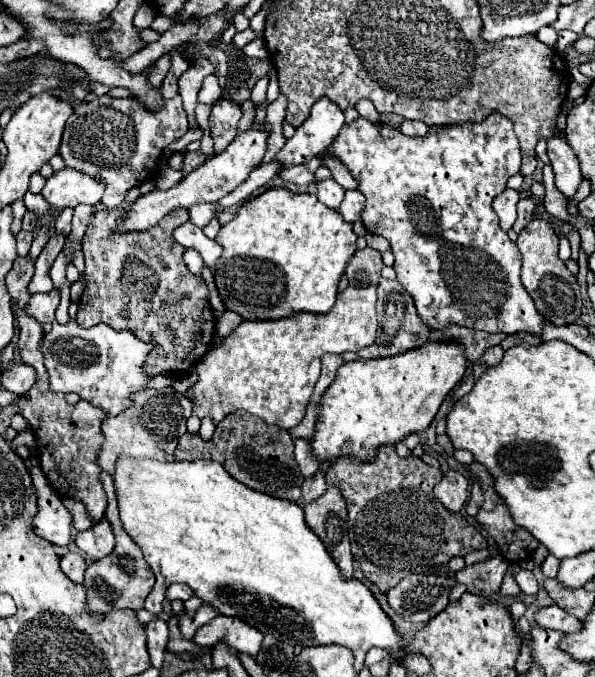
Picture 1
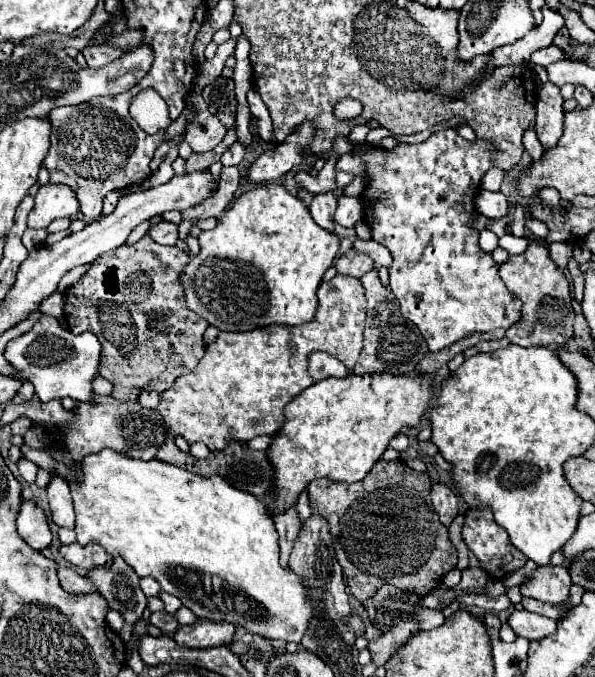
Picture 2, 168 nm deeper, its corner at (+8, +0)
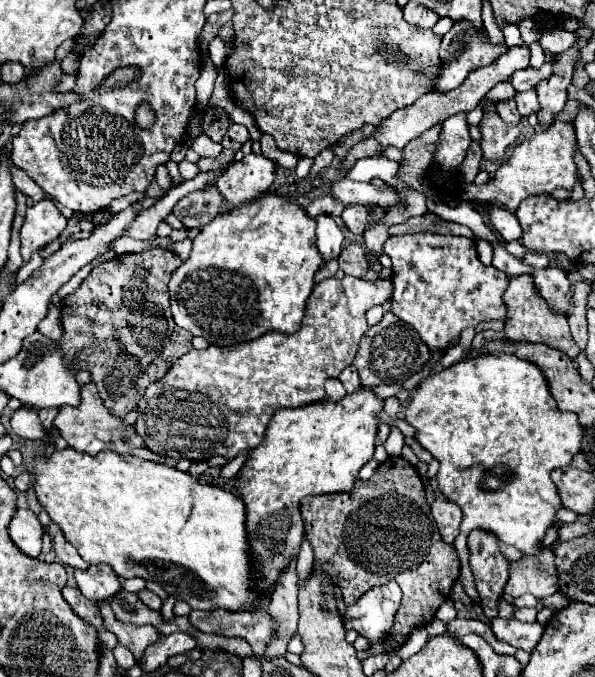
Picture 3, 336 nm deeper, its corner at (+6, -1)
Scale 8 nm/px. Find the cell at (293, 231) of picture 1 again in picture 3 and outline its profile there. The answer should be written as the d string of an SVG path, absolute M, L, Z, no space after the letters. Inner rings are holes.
M266 194L260 200L218 214L210 224L200 228L192 240L188 260L168 282L172 318L180 328L192 336L206 338L214 346L244 344L266 332L294 334L302 324L306 300L314 288L314 274L320 266L322 254L316 248L316 222L298 204L276 194Z

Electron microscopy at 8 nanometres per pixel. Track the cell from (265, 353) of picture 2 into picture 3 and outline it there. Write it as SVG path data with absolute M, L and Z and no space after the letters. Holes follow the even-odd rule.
M344 276L342 280L326 278L320 284L316 284L310 298L306 300L306 312L298 332L266 332L252 342L238 344L232 348L208 346L206 350L190 350L186 356L178 358L176 364L172 364L170 372L166 372L162 380L150 384L142 400L138 400L138 420L134 424L138 436L144 438L144 446L148 450L174 462L182 458L198 462L208 460L212 456L236 458L240 452L256 448L258 444L262 444L264 430L278 408L300 408L326 400L324 382L330 376L338 378L340 372L352 364L358 350L358 342L368 330L366 312L372 306L384 304L384 300L390 298L390 278L374 282L366 282L354 276Z

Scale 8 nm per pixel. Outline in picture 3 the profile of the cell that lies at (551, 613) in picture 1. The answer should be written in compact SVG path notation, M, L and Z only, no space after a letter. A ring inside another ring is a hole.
M494 618L490 622L490 628L498 640L508 642L514 648L522 648L526 652L534 650L534 646L538 644L538 640L542 638L542 632L544 632L544 626L540 622L524 624L516 618L510 618L510 620Z

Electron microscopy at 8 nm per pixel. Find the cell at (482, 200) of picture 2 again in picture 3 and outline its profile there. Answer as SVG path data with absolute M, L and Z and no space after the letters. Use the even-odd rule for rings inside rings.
M498 206L490 208L490 224L504 242L512 242L522 236L522 228L520 228L516 216L512 212L508 212L506 208L498 208Z

